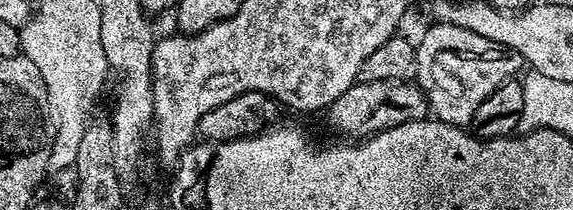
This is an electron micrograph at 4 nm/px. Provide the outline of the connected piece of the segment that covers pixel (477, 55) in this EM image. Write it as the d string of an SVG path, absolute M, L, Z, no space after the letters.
M431 23L424 31L423 38L418 38L415 54L417 63L413 81L425 95L430 116L436 121L443 121L446 125L456 127L470 126L477 107L481 107L481 103L485 103L485 99L489 99L489 95L493 95L497 87L512 80L518 74L515 72L525 65L523 57L517 55L517 51L493 43L481 35L473 35L473 31L465 31L465 27L442 23Z

